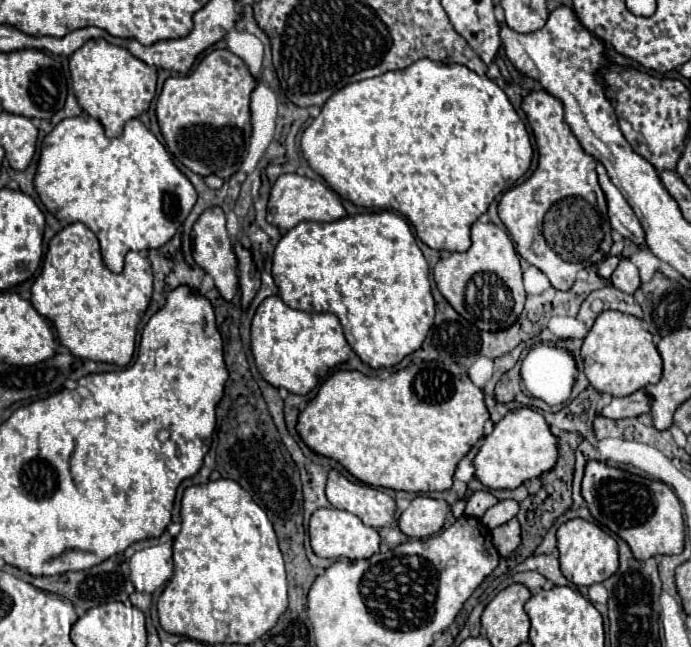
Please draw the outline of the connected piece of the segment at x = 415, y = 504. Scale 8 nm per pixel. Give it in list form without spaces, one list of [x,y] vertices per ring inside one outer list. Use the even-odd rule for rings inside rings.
[[[420,495],[412,499],[406,511],[402,511],[398,519],[400,531],[414,539],[426,539],[444,527],[448,511],[450,505],[446,501]]]

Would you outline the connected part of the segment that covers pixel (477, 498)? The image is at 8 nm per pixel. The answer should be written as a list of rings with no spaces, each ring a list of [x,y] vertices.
[[[476,491],[468,503],[466,503],[466,513],[470,517],[476,517],[476,519],[482,519],[482,515],[486,513],[486,509],[490,509],[492,505],[496,505],[498,499],[494,495],[490,495],[488,491]]]

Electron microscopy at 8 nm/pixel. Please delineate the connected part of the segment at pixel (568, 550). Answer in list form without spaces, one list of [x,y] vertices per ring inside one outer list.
[[[570,519],[560,525],[558,551],[560,551],[560,569],[564,571],[564,577],[578,587],[602,583],[618,571],[618,543],[616,543],[616,539],[586,519]]]

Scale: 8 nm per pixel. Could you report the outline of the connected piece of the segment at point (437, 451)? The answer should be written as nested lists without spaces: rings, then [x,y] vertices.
[[[420,361],[414,363],[406,369],[400,369],[392,373],[388,379],[376,379],[376,377],[366,377],[360,371],[336,371],[330,375],[318,395],[308,403],[308,407],[300,413],[298,417],[298,433],[306,441],[308,447],[312,447],[316,453],[324,457],[336,459],[350,475],[354,475],[358,481],[368,483],[372,487],[386,487],[386,489],[402,489],[402,491],[414,491],[414,493],[428,493],[428,491],[446,491],[452,487],[452,477],[456,473],[456,467],[460,459],[484,437],[484,423],[490,419],[490,413],[484,405],[484,391],[472,383],[468,377],[468,371],[458,365],[458,363],[440,363],[440,361]]]

